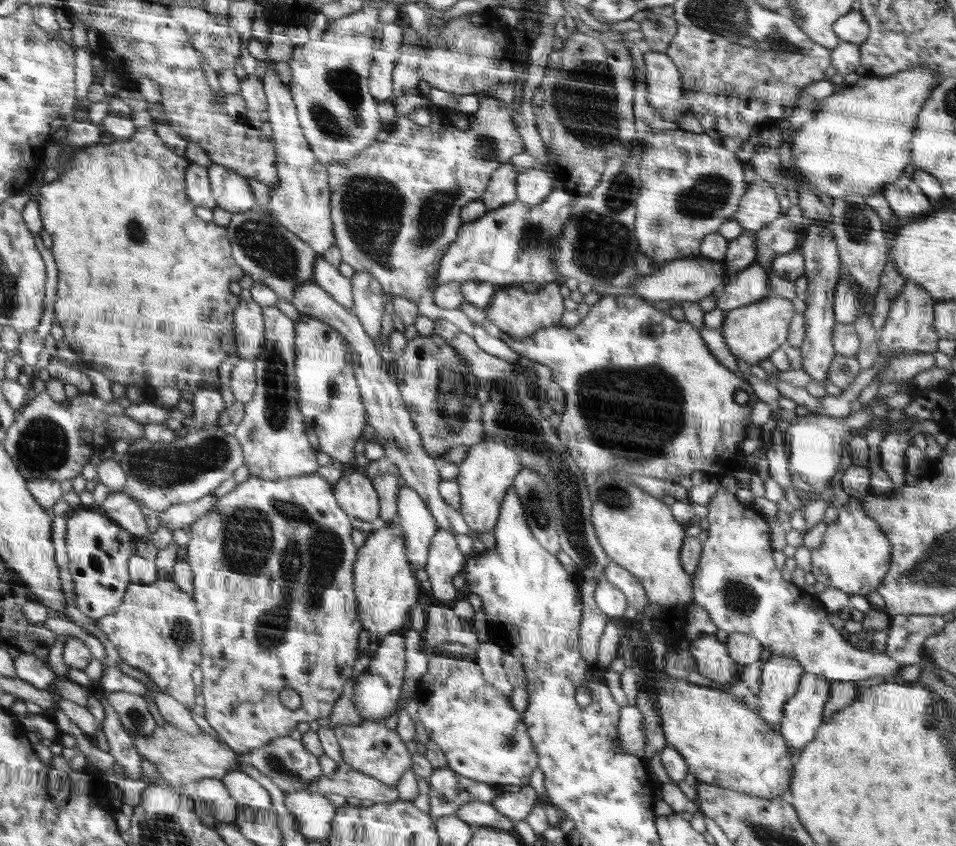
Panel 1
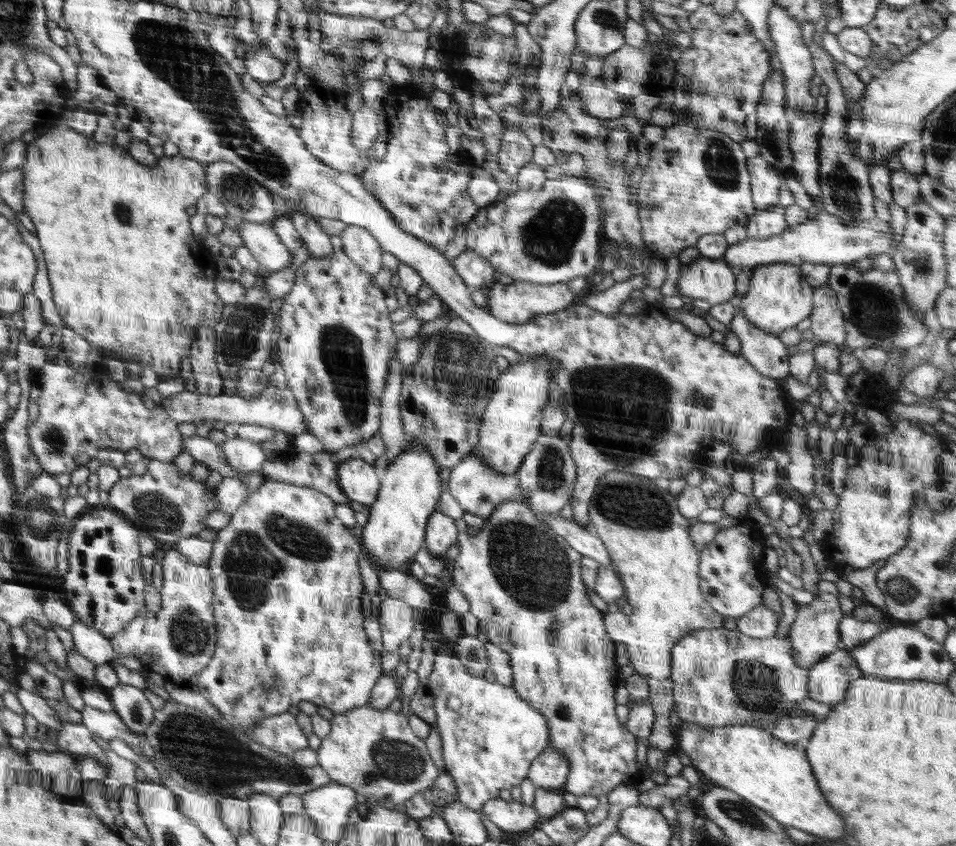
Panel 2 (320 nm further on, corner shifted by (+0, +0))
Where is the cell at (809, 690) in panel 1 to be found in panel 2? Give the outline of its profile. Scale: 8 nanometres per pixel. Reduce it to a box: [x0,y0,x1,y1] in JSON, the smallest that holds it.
[808,650,861,706]

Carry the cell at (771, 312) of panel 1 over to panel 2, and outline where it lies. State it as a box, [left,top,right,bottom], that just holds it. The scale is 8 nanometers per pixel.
[736,263,814,336]

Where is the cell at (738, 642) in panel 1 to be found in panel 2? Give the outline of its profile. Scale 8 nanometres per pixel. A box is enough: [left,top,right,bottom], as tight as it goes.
[737,604,778,638]

